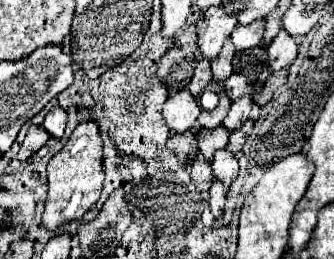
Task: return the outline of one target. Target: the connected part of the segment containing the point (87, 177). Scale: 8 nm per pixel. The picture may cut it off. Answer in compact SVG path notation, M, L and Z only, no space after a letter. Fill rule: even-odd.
M83 121L75 127L63 149L51 157L47 165L47 201L43 213L45 229L53 231L73 219L81 219L93 203L97 203L103 189L103 141L95 121Z

